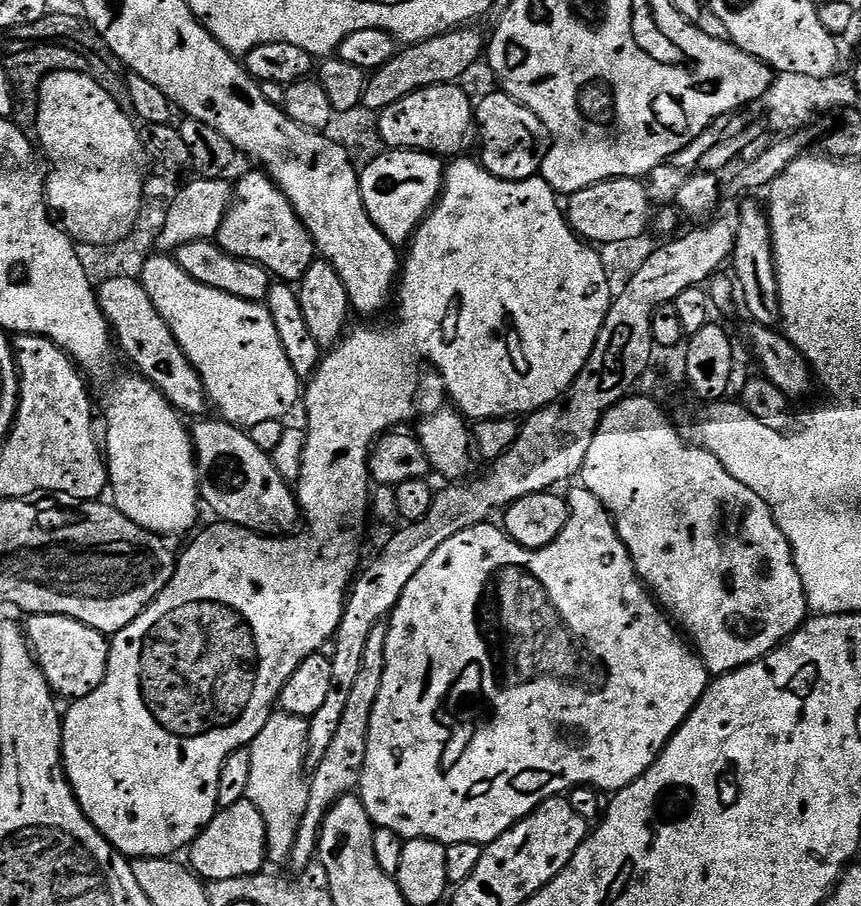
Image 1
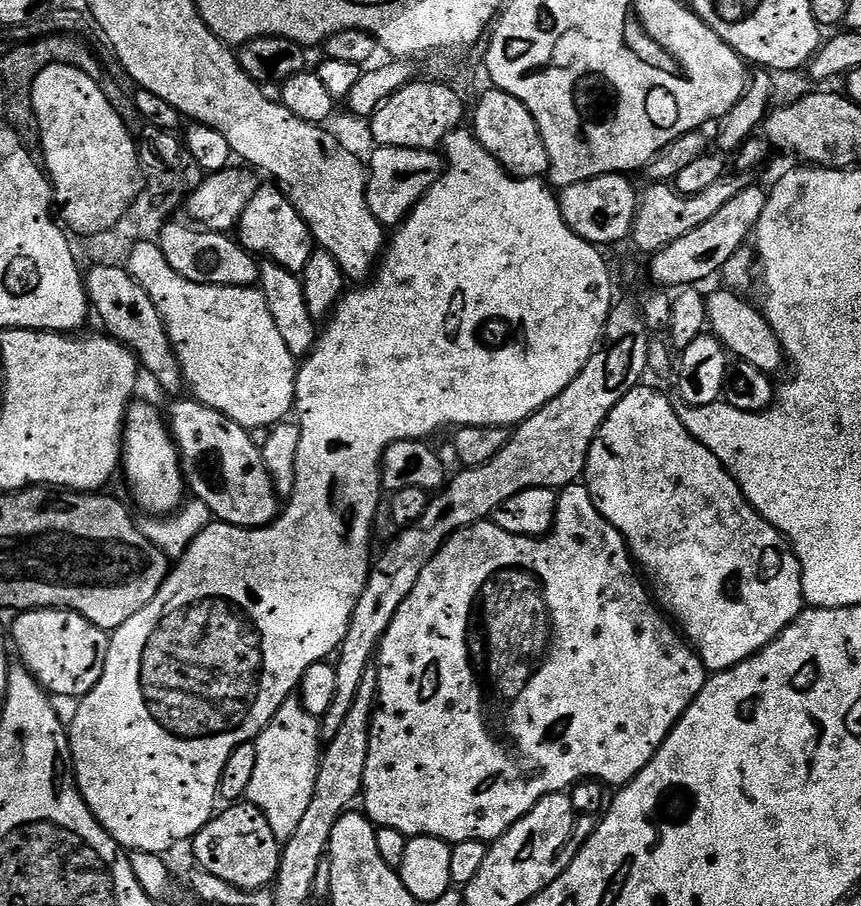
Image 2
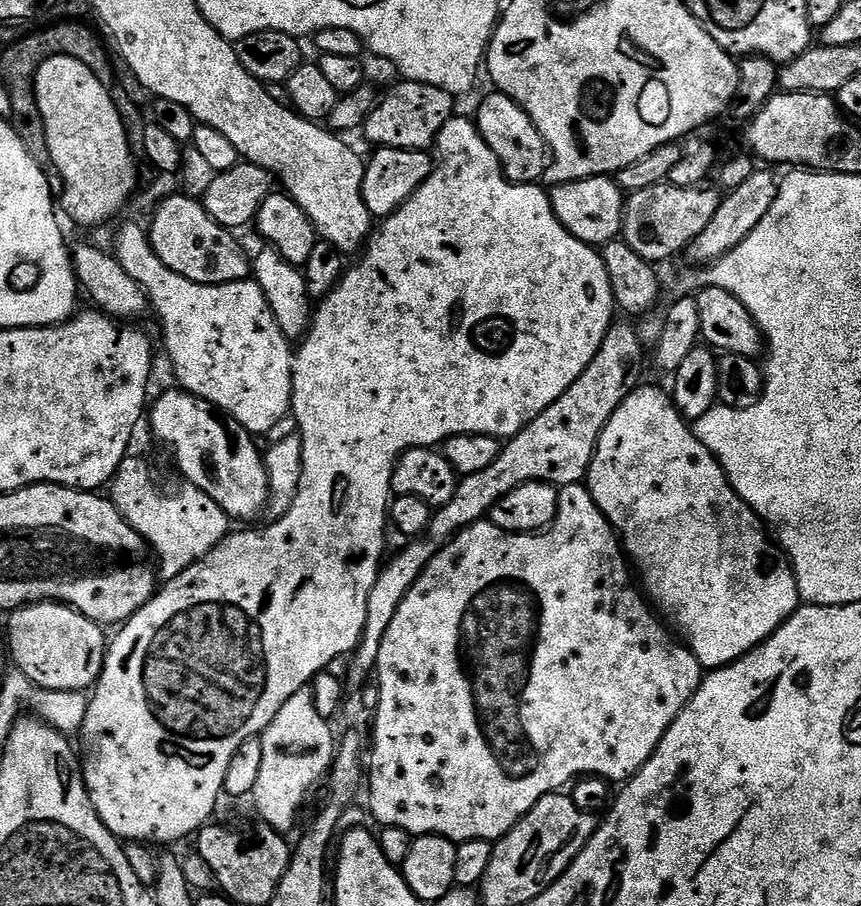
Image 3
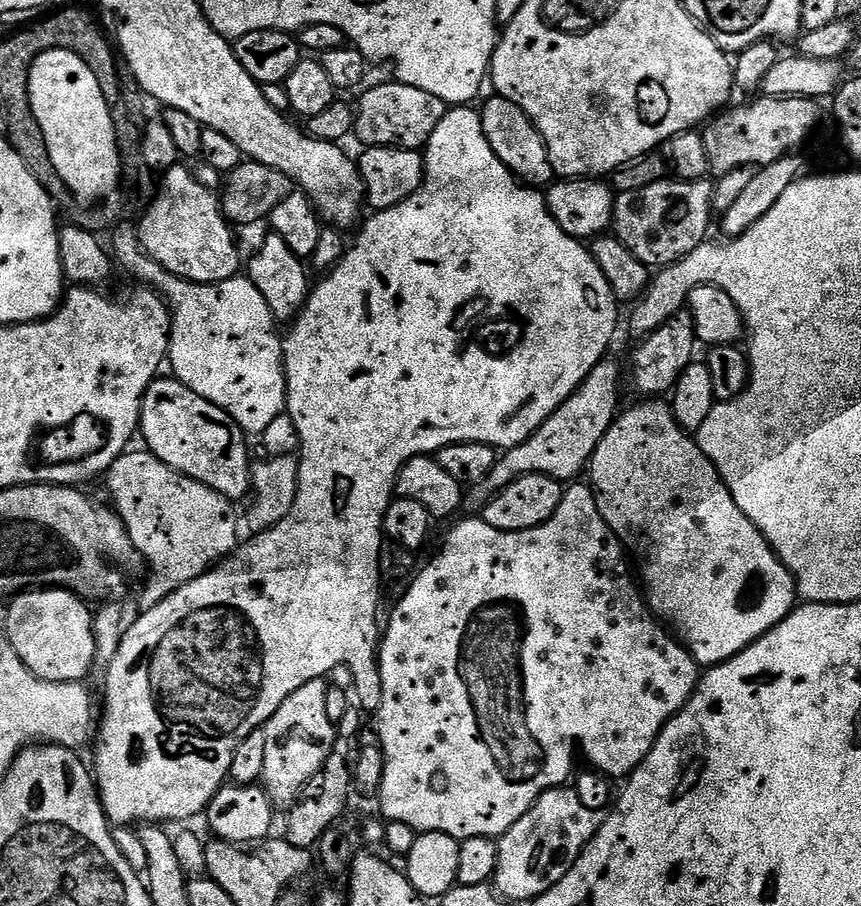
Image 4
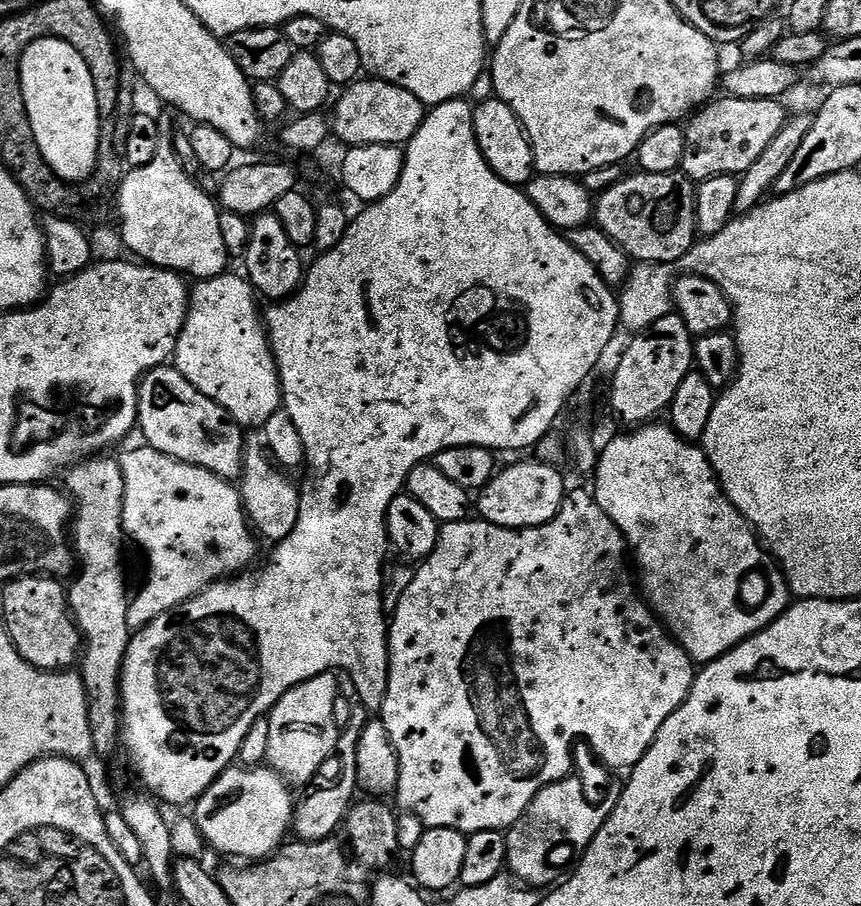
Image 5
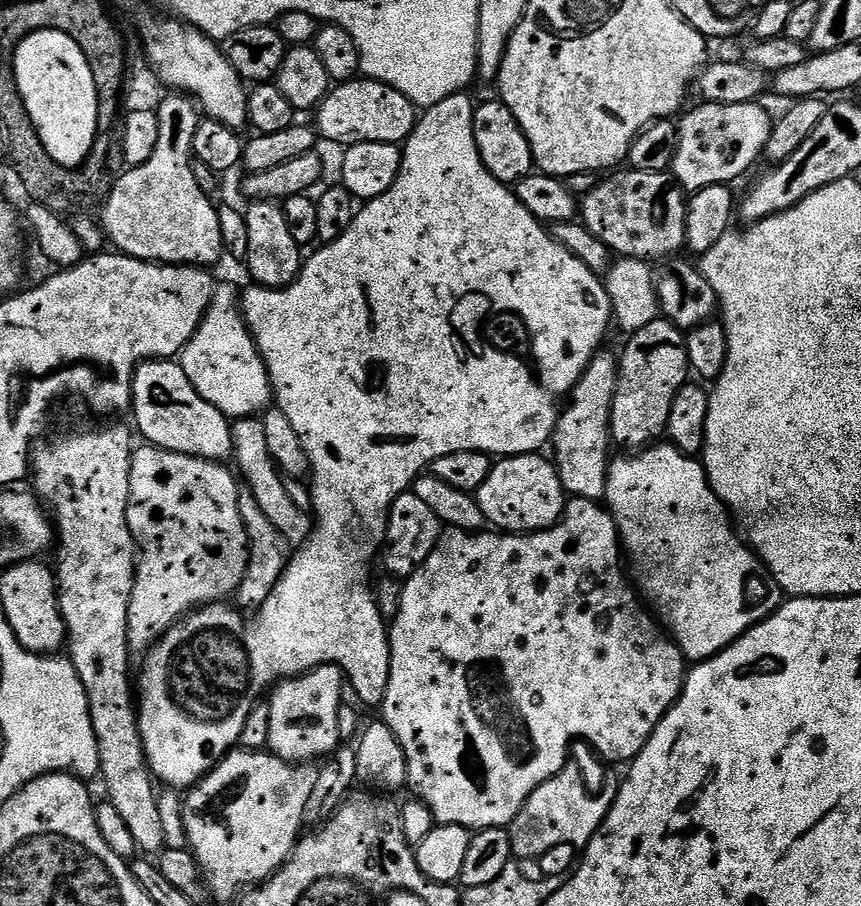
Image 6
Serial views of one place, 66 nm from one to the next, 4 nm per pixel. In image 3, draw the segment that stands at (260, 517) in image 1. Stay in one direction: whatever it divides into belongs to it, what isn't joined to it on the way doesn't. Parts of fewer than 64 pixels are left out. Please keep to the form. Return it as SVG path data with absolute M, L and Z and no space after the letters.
M173 386L150 404L152 432L176 455L183 479L210 494L233 521L252 520L268 507L268 475L253 433L218 406Z

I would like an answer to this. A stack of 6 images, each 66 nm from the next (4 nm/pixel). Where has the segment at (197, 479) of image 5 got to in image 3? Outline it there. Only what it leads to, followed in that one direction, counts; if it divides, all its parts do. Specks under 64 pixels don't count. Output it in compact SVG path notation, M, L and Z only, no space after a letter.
M135 454L124 457L124 461L118 466L110 485L112 505L120 511L122 518L126 518L129 526L152 549L155 559L158 561L159 575L165 581L173 580L175 576L182 574L182 570L186 570L191 564L198 562L206 554L210 554L210 550L214 550L214 546L218 546L218 542L222 542L230 531L230 518L222 510L222 506L218 506L218 502L214 502L214 498L210 498L210 494L198 490L187 482L181 483L181 485L181 488L163 488L152 477L151 466L146 461L139 460Z

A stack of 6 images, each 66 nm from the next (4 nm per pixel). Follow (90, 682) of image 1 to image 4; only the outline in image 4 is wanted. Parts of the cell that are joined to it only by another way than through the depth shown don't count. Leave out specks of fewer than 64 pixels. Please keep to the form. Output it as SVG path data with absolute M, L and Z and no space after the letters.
M37 588L25 590L11 597L7 604L8 613L4 616L2 630L8 635L8 641L14 654L22 658L22 662L32 673L46 682L79 684L87 681L87 676L91 674L96 664L96 643L92 629L93 613L81 597L66 588Z

